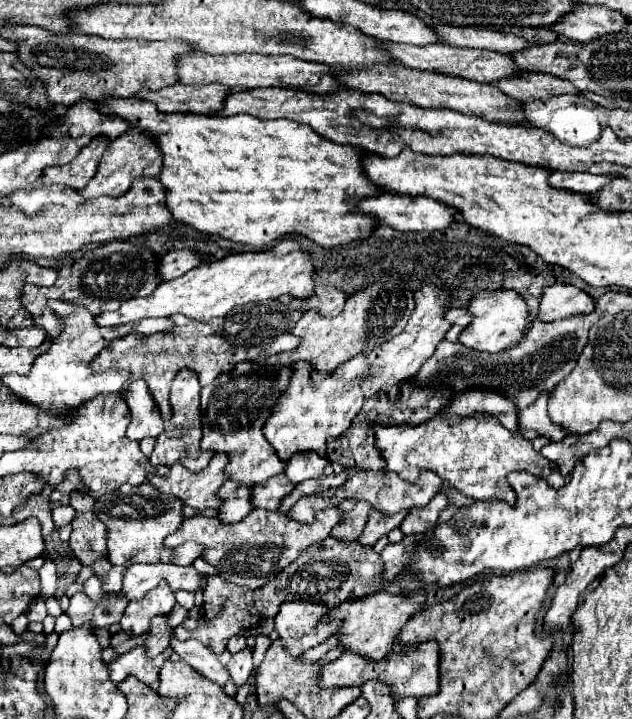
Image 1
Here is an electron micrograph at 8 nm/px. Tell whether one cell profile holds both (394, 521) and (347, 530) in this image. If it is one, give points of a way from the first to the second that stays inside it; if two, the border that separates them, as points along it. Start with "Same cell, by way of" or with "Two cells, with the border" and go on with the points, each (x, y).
Two cells, with the border (358, 539), (358, 537), (363, 533), (363, 530), (365, 529), (366, 521), (368, 521), (369, 512), (371, 512), (372, 509)

